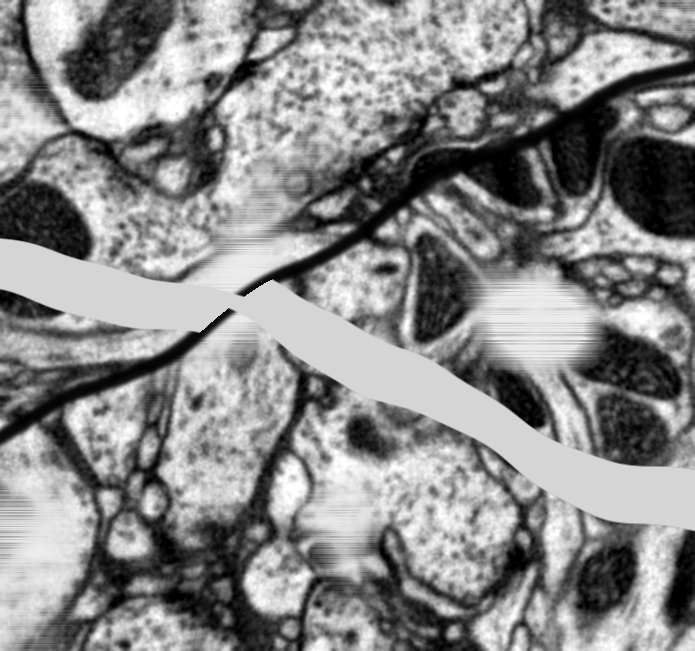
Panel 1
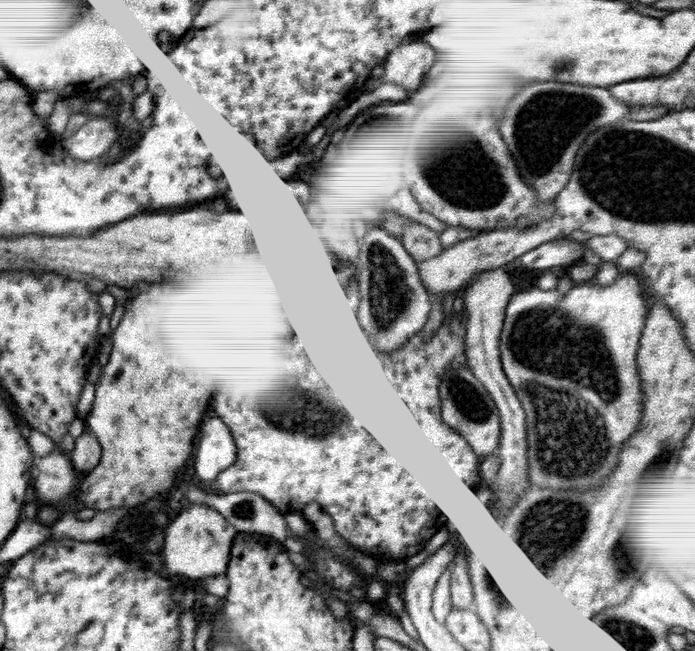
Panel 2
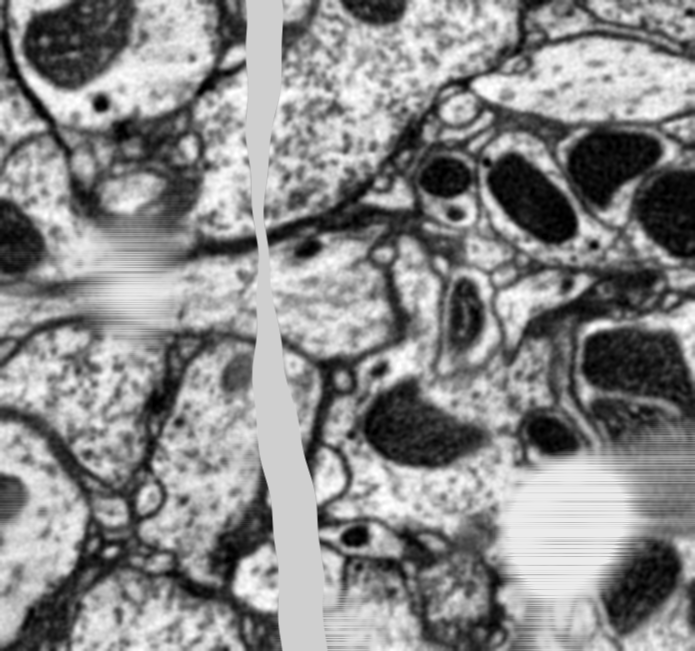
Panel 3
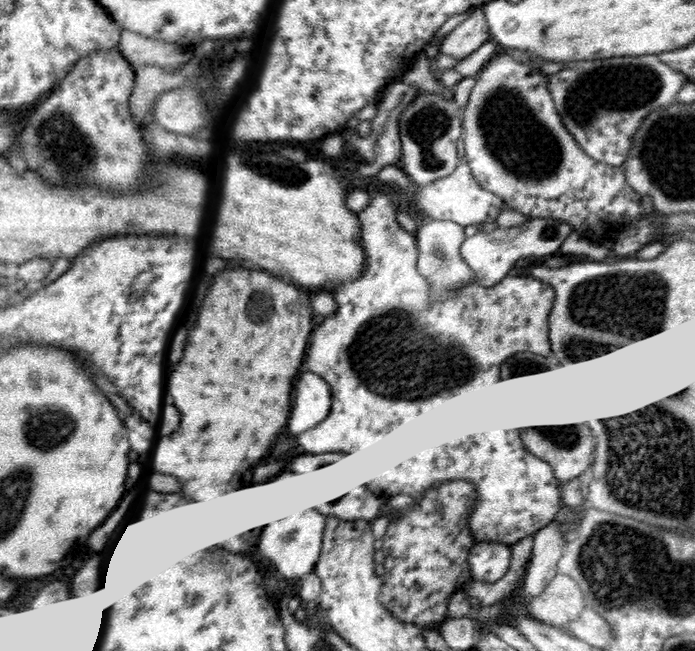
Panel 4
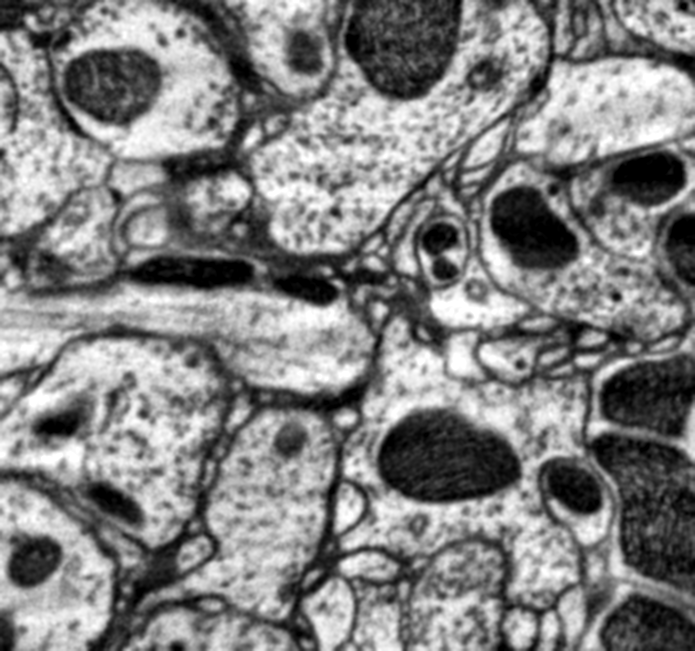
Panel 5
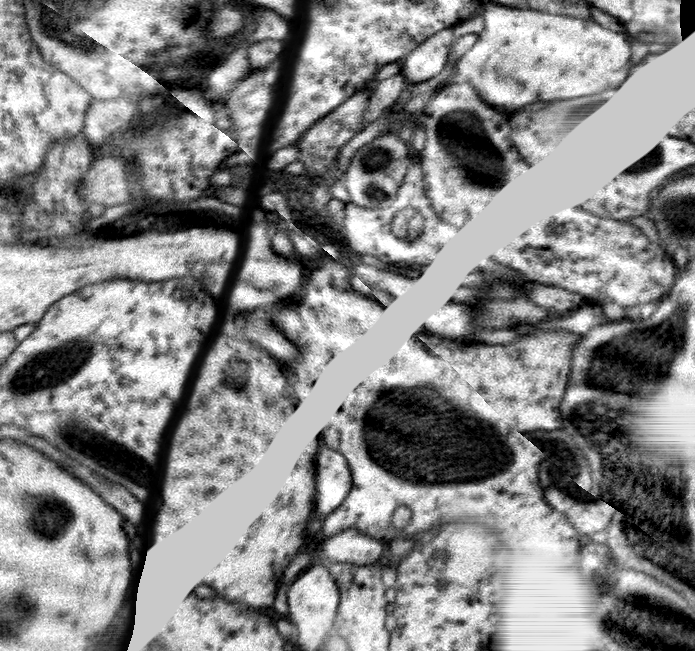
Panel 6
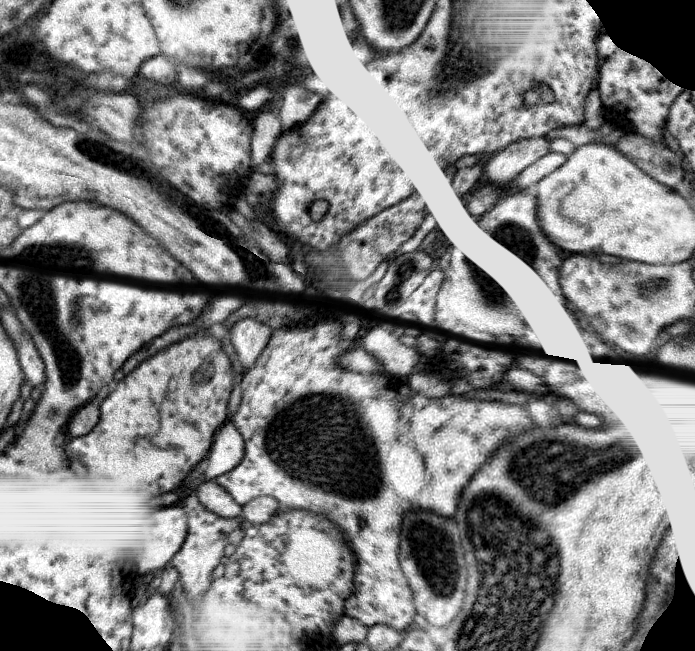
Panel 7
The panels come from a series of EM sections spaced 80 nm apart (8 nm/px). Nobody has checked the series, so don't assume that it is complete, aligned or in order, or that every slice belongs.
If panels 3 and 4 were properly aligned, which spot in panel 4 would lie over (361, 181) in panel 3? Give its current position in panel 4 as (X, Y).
(343, 114)

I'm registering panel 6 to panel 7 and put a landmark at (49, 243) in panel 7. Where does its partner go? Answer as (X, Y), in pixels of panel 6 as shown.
(51, 343)

